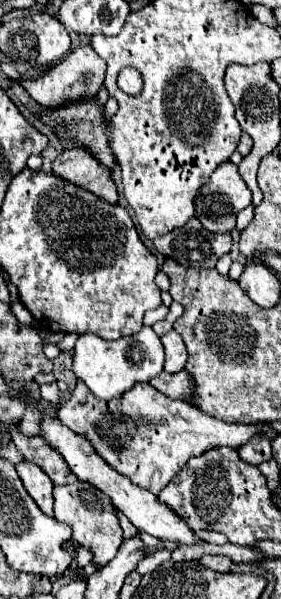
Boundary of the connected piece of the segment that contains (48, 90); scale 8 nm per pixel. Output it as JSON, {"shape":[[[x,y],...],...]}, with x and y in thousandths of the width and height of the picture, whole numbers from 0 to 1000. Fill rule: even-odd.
{"shape":[[[281,77],[260,87],[246,87],[224,100],[210,100],[189,117],[132,134],[89,134],[75,144],[103,154],[103,160],[132,170],[167,177],[210,174],[210,167],[281,167],[288,160],[338,160],[374,134],[374,104],[324,77]]]}

